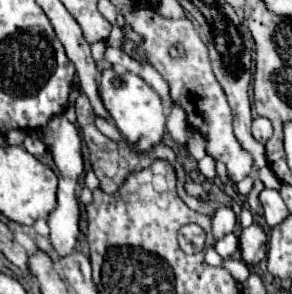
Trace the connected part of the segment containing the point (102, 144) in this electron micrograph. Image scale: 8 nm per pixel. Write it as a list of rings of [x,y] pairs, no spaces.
[[[83,92],[79,94],[79,98],[77,98],[77,102],[75,102],[75,110],[77,110],[77,124],[81,126],[81,130],[83,130],[83,138],[85,138],[85,144],[87,144],[87,148],[89,148],[89,160],[91,160],[93,172],[97,174],[97,178],[99,178],[99,182],[101,182],[101,190],[103,190],[105,194],[113,194],[115,190],[119,190],[119,186],[123,186],[127,174],[147,168],[155,158],[165,158],[165,160],[171,162],[171,166],[173,166],[175,172],[177,172],[177,192],[179,192],[181,200],[183,200],[191,210],[195,210],[195,212],[199,212],[199,214],[209,214],[209,216],[211,216],[211,214],[215,212],[205,200],[201,200],[201,198],[193,198],[193,196],[189,196],[189,194],[185,192],[187,174],[185,174],[181,162],[177,160],[177,154],[175,154],[173,148],[169,148],[169,146],[165,146],[163,142],[159,142],[159,144],[153,146],[151,152],[147,152],[147,154],[139,154],[139,152],[129,150],[127,146],[119,146],[119,144],[115,144],[113,140],[109,140],[107,136],[103,136],[103,134],[97,130],[95,120],[93,120],[93,116],[91,116],[91,104],[89,104],[89,100],[87,100],[87,96],[85,96]]]

